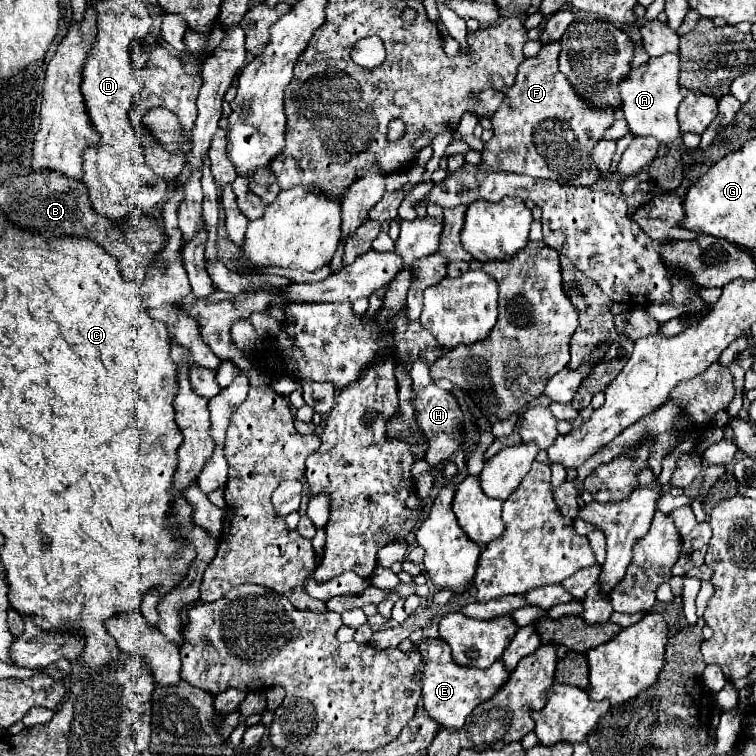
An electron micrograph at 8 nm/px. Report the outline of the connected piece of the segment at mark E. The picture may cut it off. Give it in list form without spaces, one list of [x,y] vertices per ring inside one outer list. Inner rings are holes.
[[[441,638],[421,640],[417,650],[425,658],[423,704],[425,704],[427,714],[433,720],[437,720],[443,728],[463,728],[465,718],[473,712],[473,708],[487,702],[489,698],[493,698],[493,694],[501,688],[501,682],[505,682],[505,678],[509,678],[509,672],[505,670],[503,662],[495,662],[493,666],[489,666],[485,670],[457,666],[451,658],[449,644],[443,642]]]

